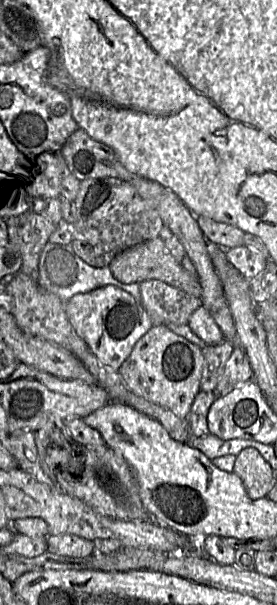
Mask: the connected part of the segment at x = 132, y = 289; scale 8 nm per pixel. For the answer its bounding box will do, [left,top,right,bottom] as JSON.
[38,242,141,302]

